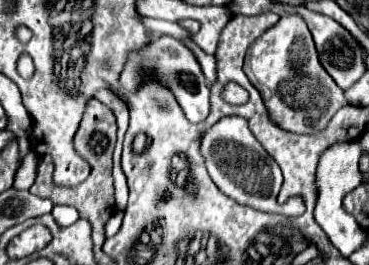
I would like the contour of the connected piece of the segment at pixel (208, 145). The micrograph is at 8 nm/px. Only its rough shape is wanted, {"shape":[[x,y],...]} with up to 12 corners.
{"shape":[[228,117],[202,137],[222,193],[260,211],[300,216],[279,205],[282,171],[248,121]]}

